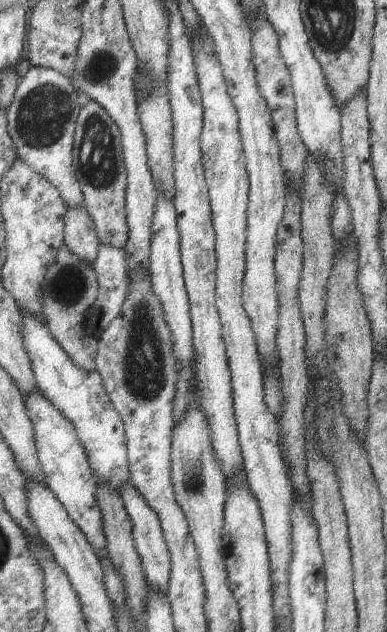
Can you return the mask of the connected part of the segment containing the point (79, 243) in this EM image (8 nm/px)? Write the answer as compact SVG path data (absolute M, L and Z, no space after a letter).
M67 207L67 209L65 243L71 253L76 253L77 257L94 265L101 251L96 221L93 221L86 207Z

